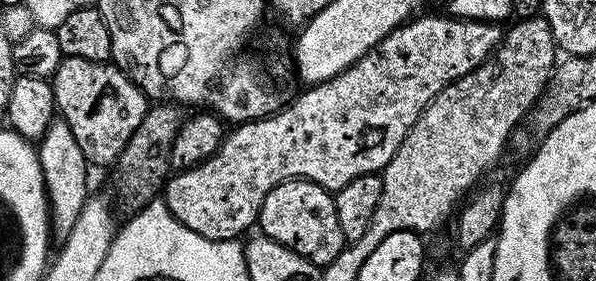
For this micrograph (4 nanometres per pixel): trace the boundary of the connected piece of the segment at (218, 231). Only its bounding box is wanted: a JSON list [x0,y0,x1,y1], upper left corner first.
[162,18,505,242]

